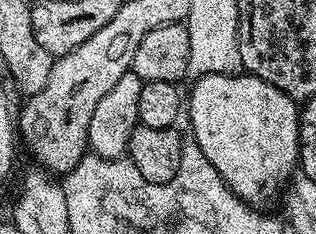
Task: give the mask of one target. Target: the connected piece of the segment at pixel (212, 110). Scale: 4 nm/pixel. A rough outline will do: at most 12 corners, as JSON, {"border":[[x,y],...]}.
{"border":[[256,74],[187,92],[192,143],[247,205],[299,168],[298,101]]}

